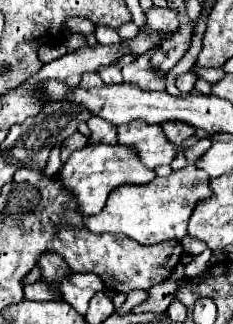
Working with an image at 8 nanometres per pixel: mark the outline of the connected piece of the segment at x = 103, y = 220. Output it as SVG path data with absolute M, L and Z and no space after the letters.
M199 140L195 146L185 150L187 166L183 170L173 170L165 178L155 178L149 184L143 186L119 186L115 188L105 208L95 214L87 216L85 226L91 228L95 234L111 232L111 234L123 234L133 238L139 244L157 244L165 240L181 240L187 234L187 222L197 206L197 202L211 198L213 190L209 188L209 178L203 170L195 168L195 162L209 150L211 140Z

